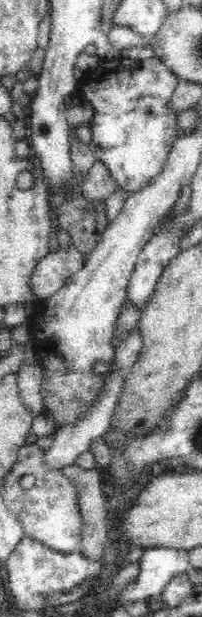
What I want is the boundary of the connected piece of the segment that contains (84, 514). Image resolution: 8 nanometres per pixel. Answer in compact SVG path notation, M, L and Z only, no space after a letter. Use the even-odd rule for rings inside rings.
M75 464L62 467L61 472L77 491L77 505L83 522L79 552L96 562L106 545L106 533L109 533L108 502L101 489L100 472Z

